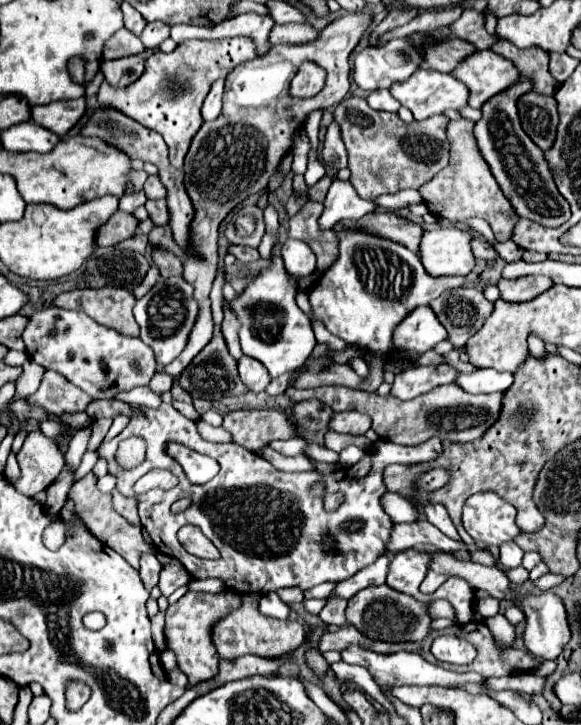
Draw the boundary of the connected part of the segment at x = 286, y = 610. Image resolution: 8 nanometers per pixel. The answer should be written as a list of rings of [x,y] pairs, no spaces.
[[[276,592],[263,594],[258,608],[263,615],[280,617],[280,619],[290,617],[290,613],[292,613],[292,609],[286,603],[282,603],[282,600]]]

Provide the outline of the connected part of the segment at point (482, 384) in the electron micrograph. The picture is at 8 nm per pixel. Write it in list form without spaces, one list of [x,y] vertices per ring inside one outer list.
[[[478,369],[474,373],[456,375],[456,385],[460,385],[466,393],[506,391],[506,387],[510,387],[512,381],[512,373],[500,373],[494,369]]]

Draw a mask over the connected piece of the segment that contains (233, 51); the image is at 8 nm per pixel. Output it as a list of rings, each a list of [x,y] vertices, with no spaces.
[[[232,37],[232,39],[218,39],[218,41],[206,41],[206,39],[192,39],[192,41],[184,41],[180,43],[172,53],[162,53],[156,51],[146,59],[146,69],[140,75],[138,81],[130,83],[128,87],[112,87],[108,81],[102,81],[100,85],[100,93],[98,93],[98,103],[102,107],[118,107],[118,111],[130,115],[134,121],[158,131],[166,145],[170,147],[170,163],[176,169],[182,169],[186,151],[190,147],[192,137],[198,133],[198,129],[202,127],[202,103],[210,91],[210,85],[218,79],[228,75],[238,63],[254,59],[256,57],[256,43],[248,37]]]

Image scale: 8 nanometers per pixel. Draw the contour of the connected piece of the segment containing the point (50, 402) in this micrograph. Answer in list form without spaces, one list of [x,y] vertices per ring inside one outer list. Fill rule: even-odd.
[[[46,371],[40,389],[34,395],[30,395],[26,401],[42,405],[52,415],[60,415],[60,413],[84,411],[92,399],[62,375]]]

